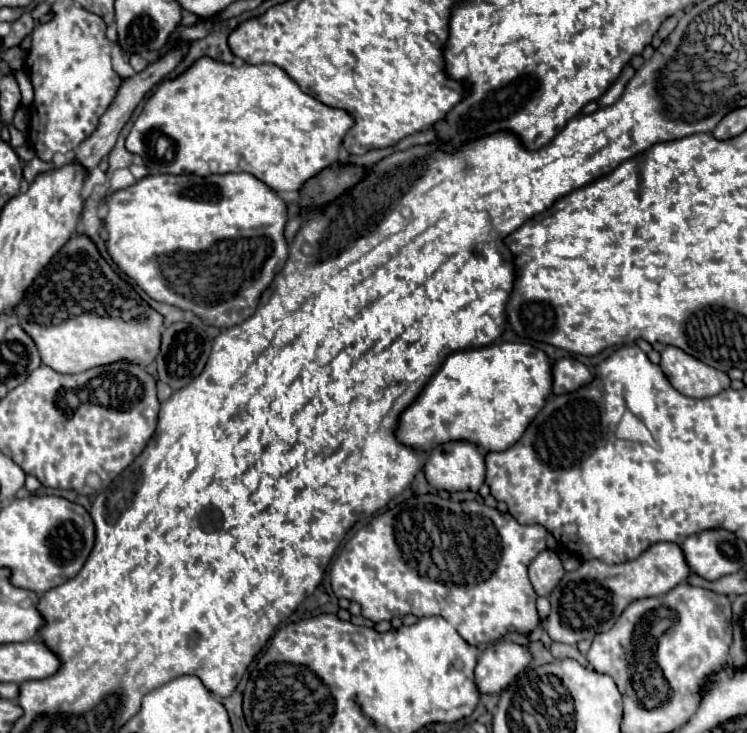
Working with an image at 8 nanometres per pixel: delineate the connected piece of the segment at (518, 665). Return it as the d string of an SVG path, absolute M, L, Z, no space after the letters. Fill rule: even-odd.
M495 642L479 658L475 668L475 682L481 694L501 692L521 670L531 662L527 644Z

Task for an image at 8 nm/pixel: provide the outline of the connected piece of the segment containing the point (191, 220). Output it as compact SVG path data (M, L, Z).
M247 172L211 176L145 176L137 184L107 196L107 248L117 266L153 300L191 310L207 326L231 328L253 316L259 296L287 262L287 204L265 182Z

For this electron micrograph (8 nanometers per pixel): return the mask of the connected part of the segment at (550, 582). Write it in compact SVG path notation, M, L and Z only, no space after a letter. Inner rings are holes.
M553 550L539 552L539 556L529 564L529 578L539 596L549 596L563 574L563 564Z

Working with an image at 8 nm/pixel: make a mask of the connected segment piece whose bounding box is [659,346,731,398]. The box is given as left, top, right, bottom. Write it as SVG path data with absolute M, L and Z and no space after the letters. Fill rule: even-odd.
M667 346L661 352L661 370L669 382L685 396L709 398L729 388L731 380L725 372L719 372L697 358L685 354L677 346Z

